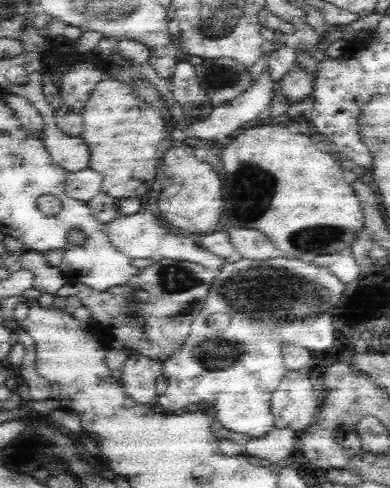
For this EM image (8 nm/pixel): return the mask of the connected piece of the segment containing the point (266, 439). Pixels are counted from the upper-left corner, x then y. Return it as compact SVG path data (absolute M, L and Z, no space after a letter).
M273 428L271 432L254 438L246 444L246 450L257 461L268 462L268 464L278 464L280 460L284 460L286 456L292 454L292 448L296 446L297 435L290 428Z

